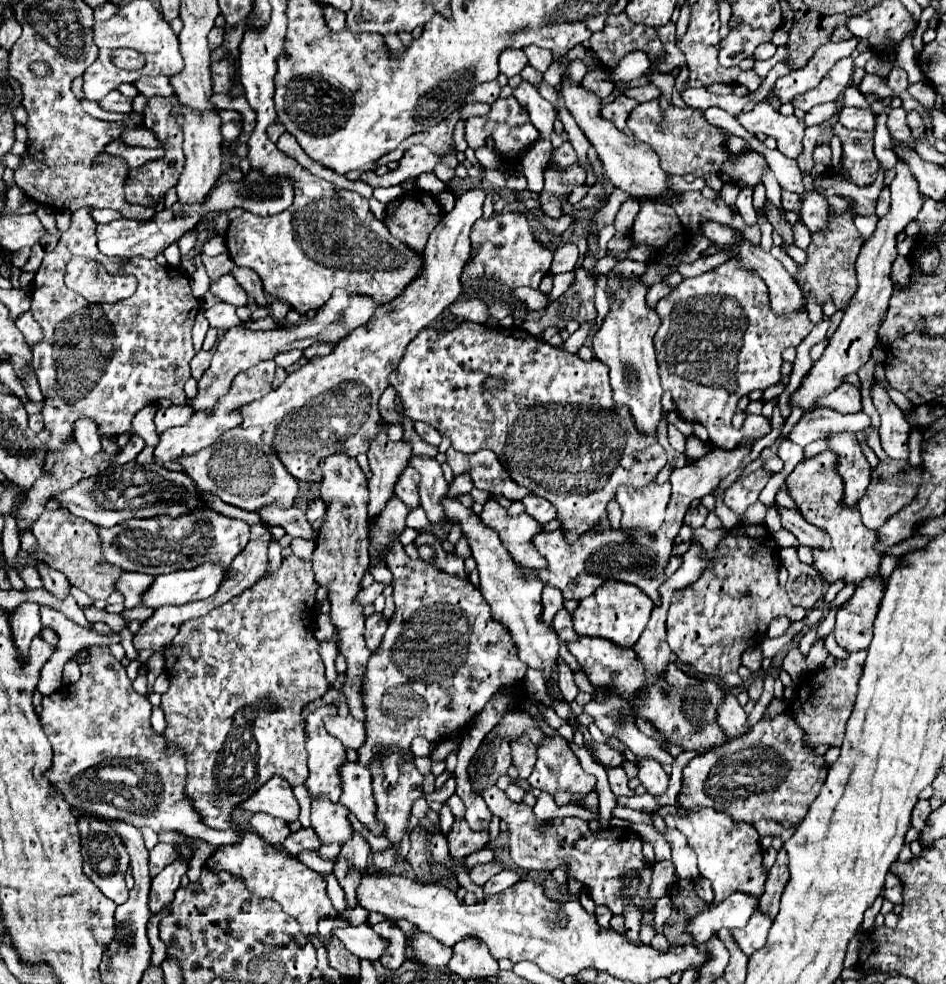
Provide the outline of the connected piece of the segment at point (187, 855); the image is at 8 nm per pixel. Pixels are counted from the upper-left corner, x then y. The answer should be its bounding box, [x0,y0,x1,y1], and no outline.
[149,835,195,913]

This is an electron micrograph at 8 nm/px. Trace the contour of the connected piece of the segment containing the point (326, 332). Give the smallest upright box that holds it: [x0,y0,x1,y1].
[189,289,377,413]

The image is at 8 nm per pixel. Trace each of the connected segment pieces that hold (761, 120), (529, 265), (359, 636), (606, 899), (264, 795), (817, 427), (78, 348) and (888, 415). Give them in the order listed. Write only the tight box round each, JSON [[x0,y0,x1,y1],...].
[[735,103,803,159],[461,211,553,289],[313,453,371,721],[483,787,653,925],[241,777,299,821],[787,407,871,447],[31,209,201,451],[871,379,911,459]]

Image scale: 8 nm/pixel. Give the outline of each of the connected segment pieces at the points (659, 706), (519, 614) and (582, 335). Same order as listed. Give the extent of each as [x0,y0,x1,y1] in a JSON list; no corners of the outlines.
[[567,637,729,753],[441,499,559,681],[563,323,595,353]]

